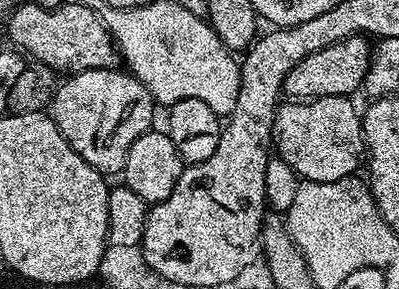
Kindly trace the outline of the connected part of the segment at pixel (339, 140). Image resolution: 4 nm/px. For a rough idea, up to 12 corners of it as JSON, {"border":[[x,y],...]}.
{"border":[[354,99],[286,101],[273,146],[307,183],[367,154]]}

